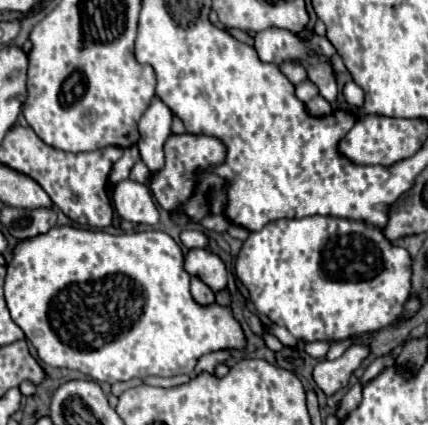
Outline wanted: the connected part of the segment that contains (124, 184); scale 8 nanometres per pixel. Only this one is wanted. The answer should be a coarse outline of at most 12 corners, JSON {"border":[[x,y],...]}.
{"border":[[115,184],[113,204],[123,220],[157,224],[157,206],[145,184]]}

